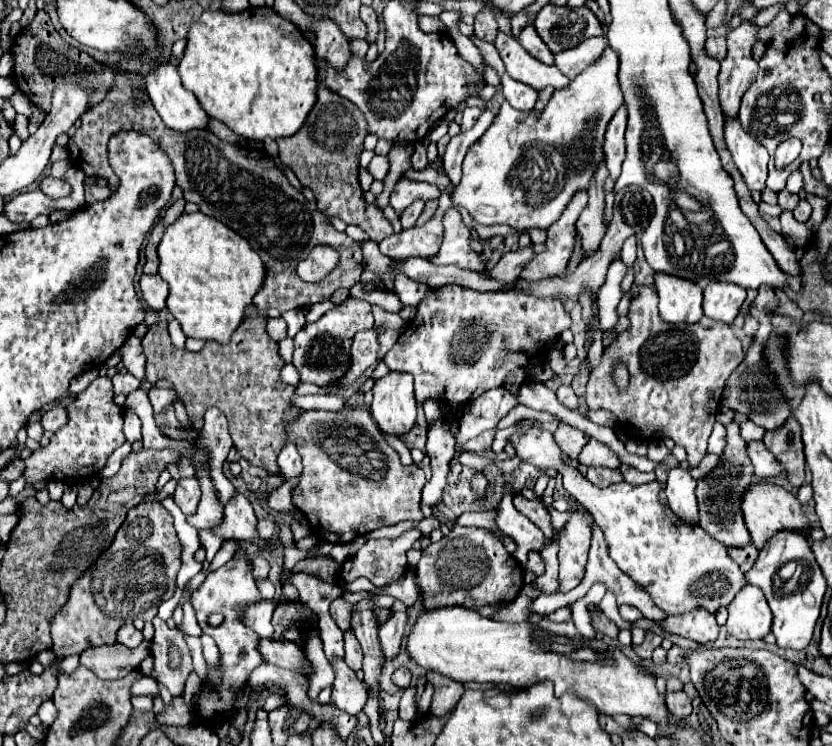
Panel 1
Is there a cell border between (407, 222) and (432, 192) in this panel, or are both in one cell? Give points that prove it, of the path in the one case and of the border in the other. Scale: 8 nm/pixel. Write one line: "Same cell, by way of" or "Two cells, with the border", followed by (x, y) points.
Two cells, with the border (399, 216), (402, 215), (402, 211), (404, 211), (404, 209), (406, 209), (406, 207), (409, 207), (412, 203), (415, 203), (419, 200), (425, 202)

